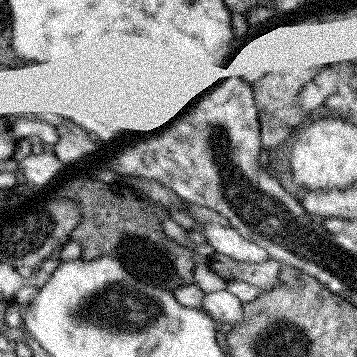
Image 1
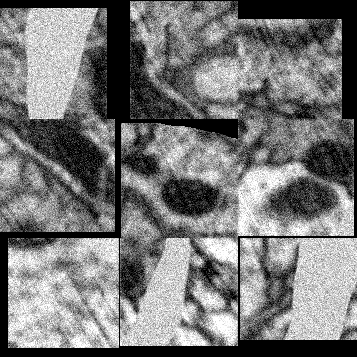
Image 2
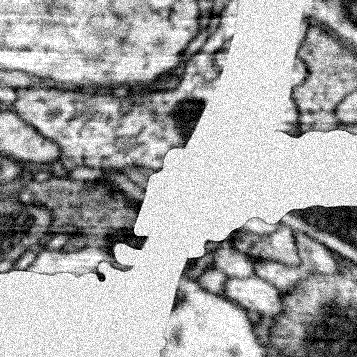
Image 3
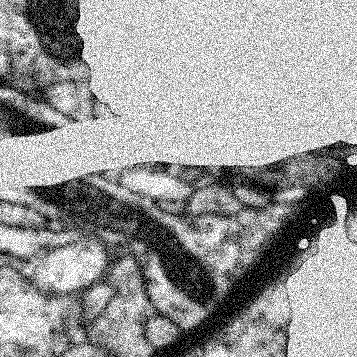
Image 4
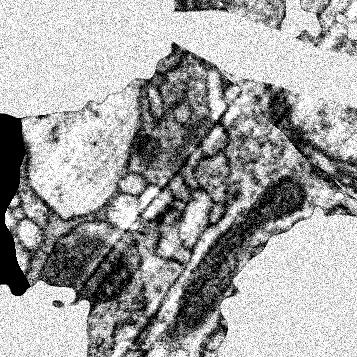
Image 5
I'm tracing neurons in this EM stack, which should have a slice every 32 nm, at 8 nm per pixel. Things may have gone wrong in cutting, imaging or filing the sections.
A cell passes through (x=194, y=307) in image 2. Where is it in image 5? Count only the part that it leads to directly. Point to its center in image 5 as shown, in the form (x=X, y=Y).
(x=132, y=184)

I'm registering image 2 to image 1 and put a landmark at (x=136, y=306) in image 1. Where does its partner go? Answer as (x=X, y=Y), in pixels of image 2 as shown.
(x=312, y=196)

